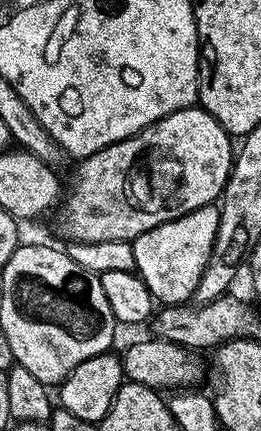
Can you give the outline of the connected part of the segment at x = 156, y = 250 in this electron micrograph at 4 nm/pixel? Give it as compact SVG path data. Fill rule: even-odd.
M207 204L182 218L174 218L170 222L162 222L162 226L154 226L154 230L146 230L136 240L131 241L134 254L135 273L146 282L153 301L161 305L188 304L198 290L198 282L206 268L207 259L210 258L211 247L214 246L215 234L218 233L220 209L216 204Z

